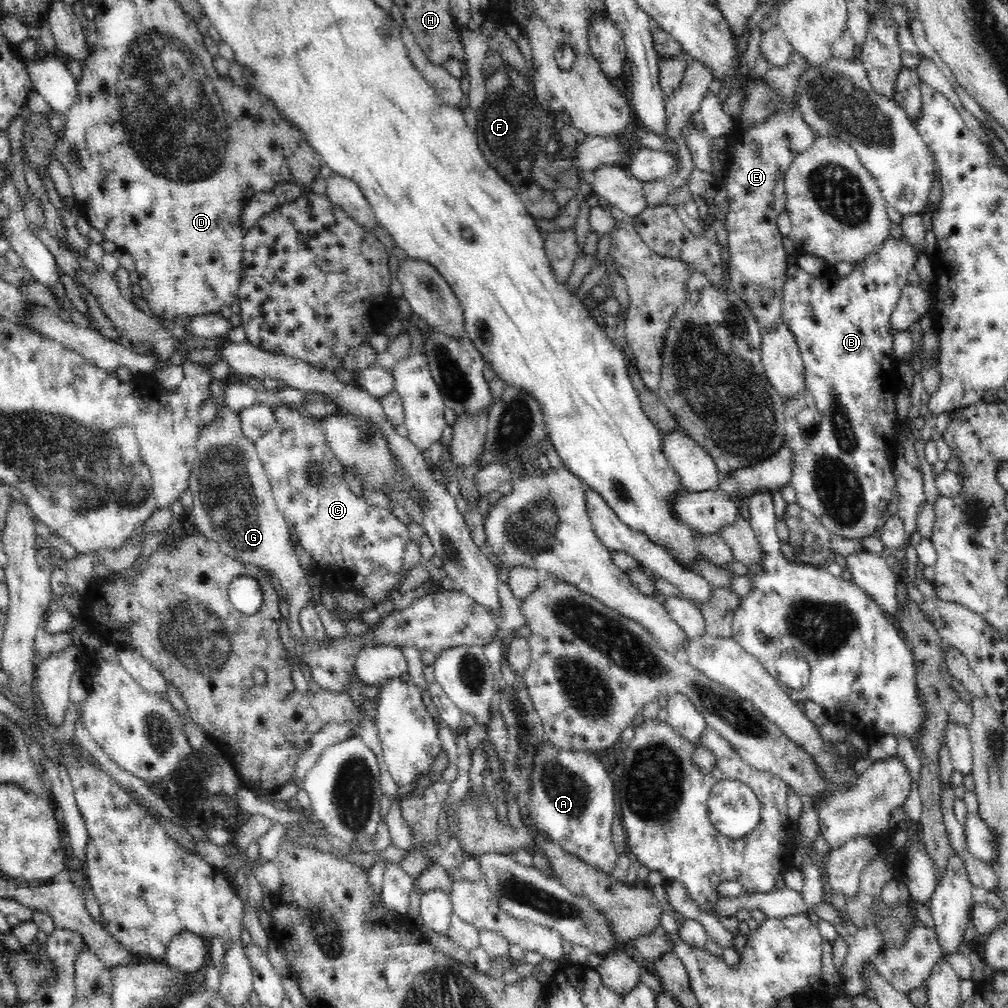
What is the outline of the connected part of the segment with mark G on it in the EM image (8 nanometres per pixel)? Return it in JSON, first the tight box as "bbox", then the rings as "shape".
{"bbox":[189,404,317,610],"shape":[[[226,404],[218,409],[215,418],[201,432],[197,442],[197,456],[189,479],[189,488],[194,497],[191,509],[194,515],[196,530],[218,544],[222,552],[233,559],[238,559],[251,566],[268,570],[278,578],[282,595],[290,598],[292,610],[317,607],[314,590],[309,587],[305,572],[294,554],[294,546],[290,542],[288,525],[276,505],[270,479],[267,478],[263,462],[259,460],[256,442],[242,436],[240,430],[240,413],[232,411]]]}

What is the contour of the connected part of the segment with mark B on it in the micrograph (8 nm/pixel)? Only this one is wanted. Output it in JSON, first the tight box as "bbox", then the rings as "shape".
{"bbox":[781,236,919,540],"shape":[[[888,236],[878,252],[865,256],[848,277],[830,276],[830,272],[824,271],[811,276],[797,264],[788,266],[785,272],[781,317],[796,336],[806,381],[802,392],[784,398],[784,436],[792,454],[790,484],[795,489],[799,507],[814,515],[831,535],[850,540],[873,536],[879,517],[893,497],[896,487],[894,452],[899,446],[894,371],[899,361],[894,357],[890,316],[902,289],[909,283],[908,274],[914,269],[919,253],[908,237],[895,239]]]}

